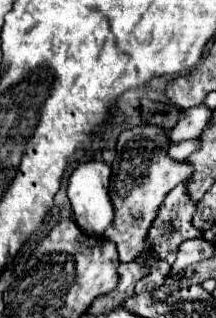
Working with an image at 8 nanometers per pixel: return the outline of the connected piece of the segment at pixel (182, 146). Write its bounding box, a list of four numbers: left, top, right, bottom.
[168,139,199,161]

